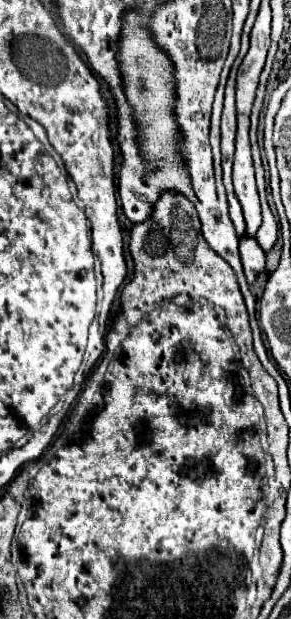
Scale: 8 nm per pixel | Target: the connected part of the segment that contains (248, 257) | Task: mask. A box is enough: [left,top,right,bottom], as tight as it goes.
[239,236,265,284]

